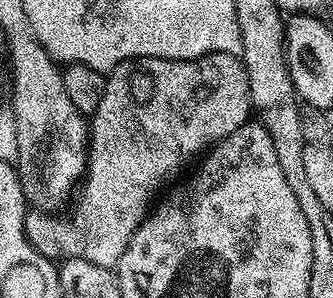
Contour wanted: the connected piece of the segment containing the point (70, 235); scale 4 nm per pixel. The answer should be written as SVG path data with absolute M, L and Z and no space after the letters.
M209 53L195 61L133 57L131 61L120 63L108 74L104 99L100 99L100 107L96 107L88 121L86 172L73 202L74 214L70 217L70 225L54 221L55 214L50 211L27 212L26 234L32 247L51 259L79 257L89 263L117 266L132 235L152 208L150 196L181 165L213 149L225 137L232 135L232 131L247 124L251 117L248 71L242 66L241 57Z

